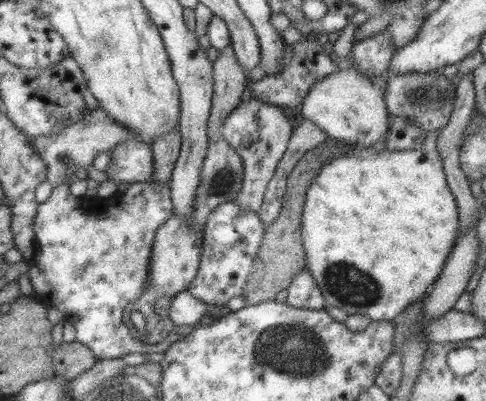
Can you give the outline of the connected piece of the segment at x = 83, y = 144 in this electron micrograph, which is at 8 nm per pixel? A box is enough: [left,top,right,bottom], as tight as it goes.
[28,107,134,186]

